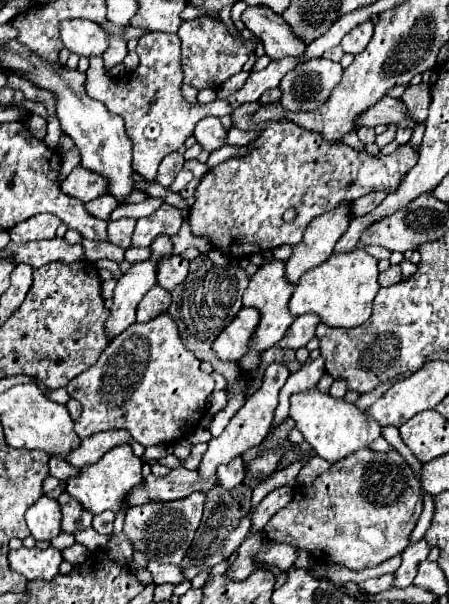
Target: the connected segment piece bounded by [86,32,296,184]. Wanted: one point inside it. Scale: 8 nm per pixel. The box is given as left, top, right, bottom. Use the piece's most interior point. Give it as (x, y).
(158, 120)

